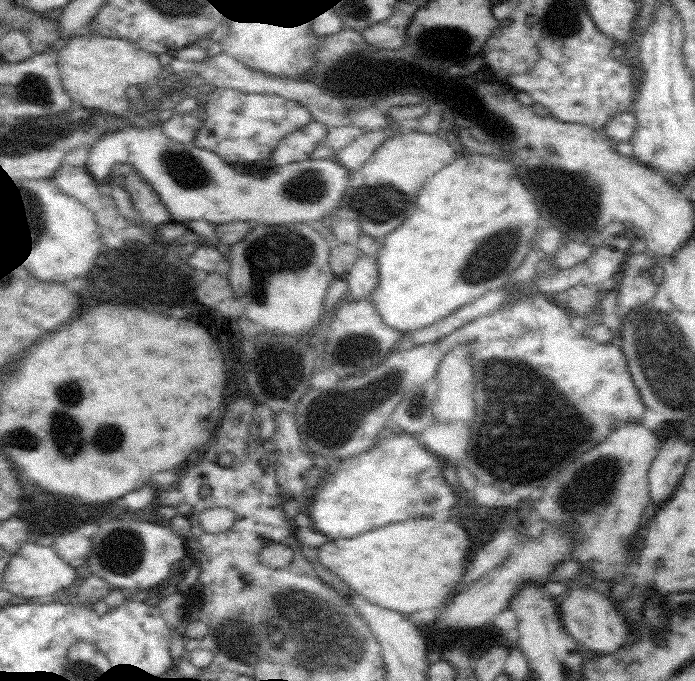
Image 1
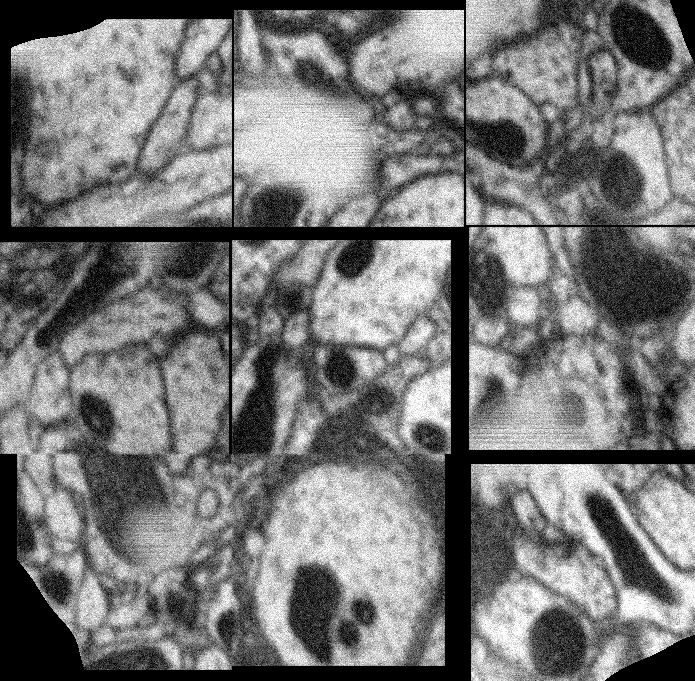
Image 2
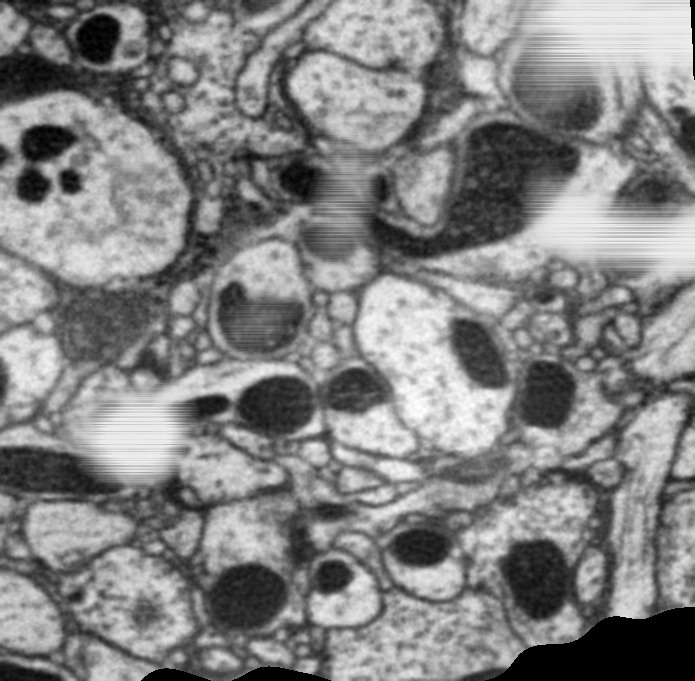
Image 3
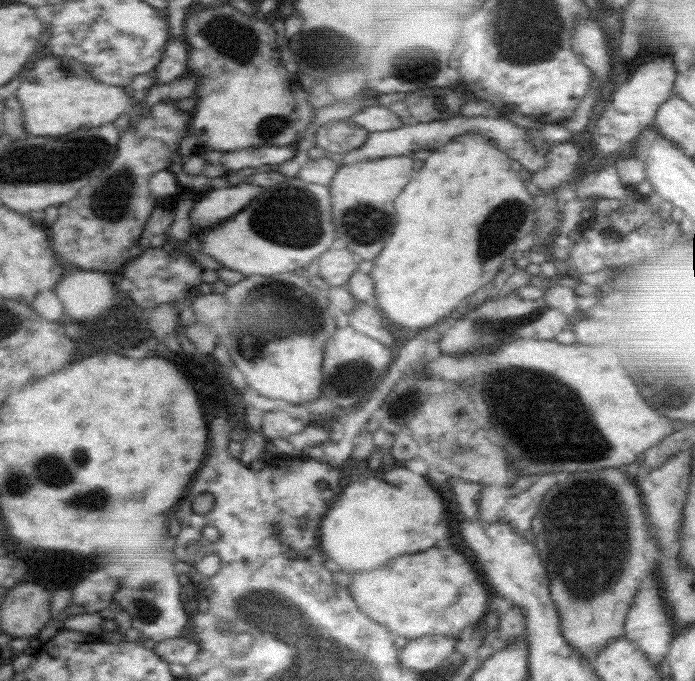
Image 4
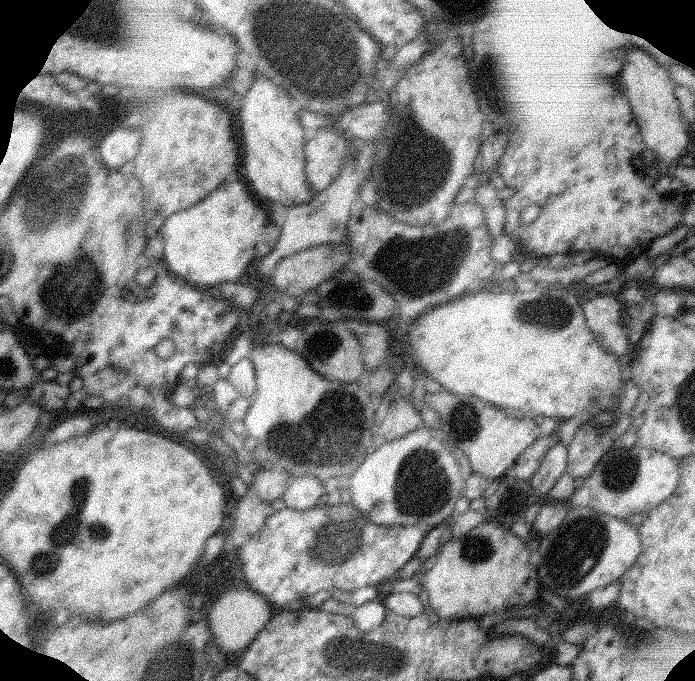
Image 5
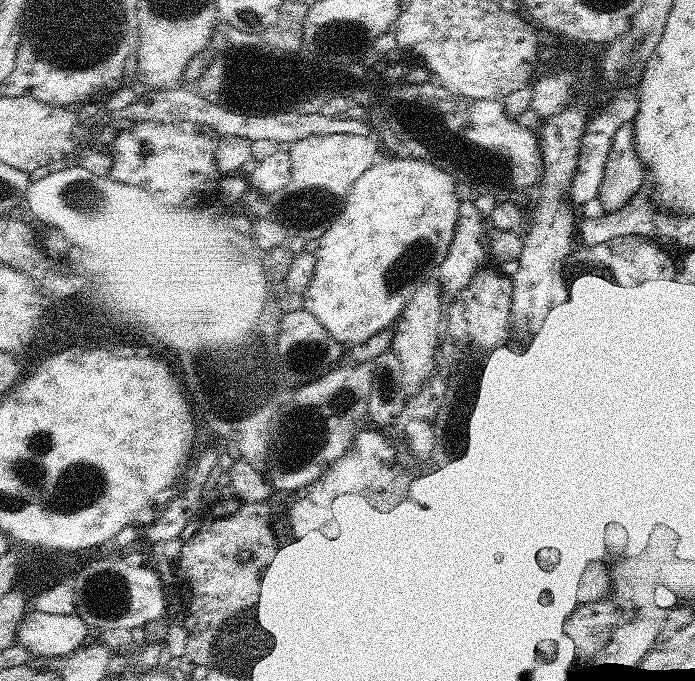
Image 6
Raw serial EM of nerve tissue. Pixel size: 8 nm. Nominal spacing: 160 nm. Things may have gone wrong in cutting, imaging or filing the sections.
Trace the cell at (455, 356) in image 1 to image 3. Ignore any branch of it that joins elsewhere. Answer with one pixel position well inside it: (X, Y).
(421, 183)

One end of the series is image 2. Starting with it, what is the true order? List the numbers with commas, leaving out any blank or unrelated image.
2, 6, 1, 3, 4, 5

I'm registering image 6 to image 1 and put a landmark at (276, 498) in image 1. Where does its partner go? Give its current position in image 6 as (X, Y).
(261, 522)

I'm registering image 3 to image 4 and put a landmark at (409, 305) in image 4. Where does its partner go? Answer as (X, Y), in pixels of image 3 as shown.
(400, 302)

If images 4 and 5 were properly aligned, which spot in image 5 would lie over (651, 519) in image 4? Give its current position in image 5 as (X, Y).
(379, 26)

